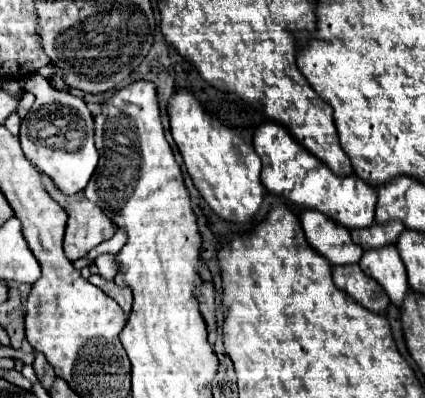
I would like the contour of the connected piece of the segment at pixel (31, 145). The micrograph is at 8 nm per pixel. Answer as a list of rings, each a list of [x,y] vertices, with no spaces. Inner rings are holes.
[[[29,74],[25,78],[27,92],[35,94],[35,104],[27,112],[27,116],[21,120],[21,148],[25,156],[41,170],[45,172],[57,188],[65,194],[75,194],[87,186],[91,180],[99,154],[93,144],[93,116],[87,110],[85,102],[71,92],[59,92],[53,86],[49,86],[47,78],[41,74]]]

